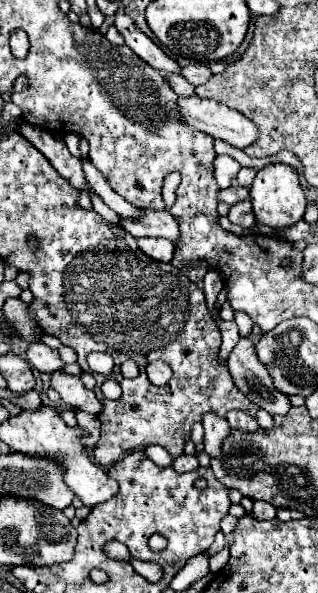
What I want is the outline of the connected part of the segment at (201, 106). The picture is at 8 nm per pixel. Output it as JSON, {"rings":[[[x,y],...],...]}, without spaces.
{"rings":[[[200,96],[178,98],[182,118],[194,128],[228,142],[238,150],[250,148],[258,140],[258,130],[244,114]]]}

